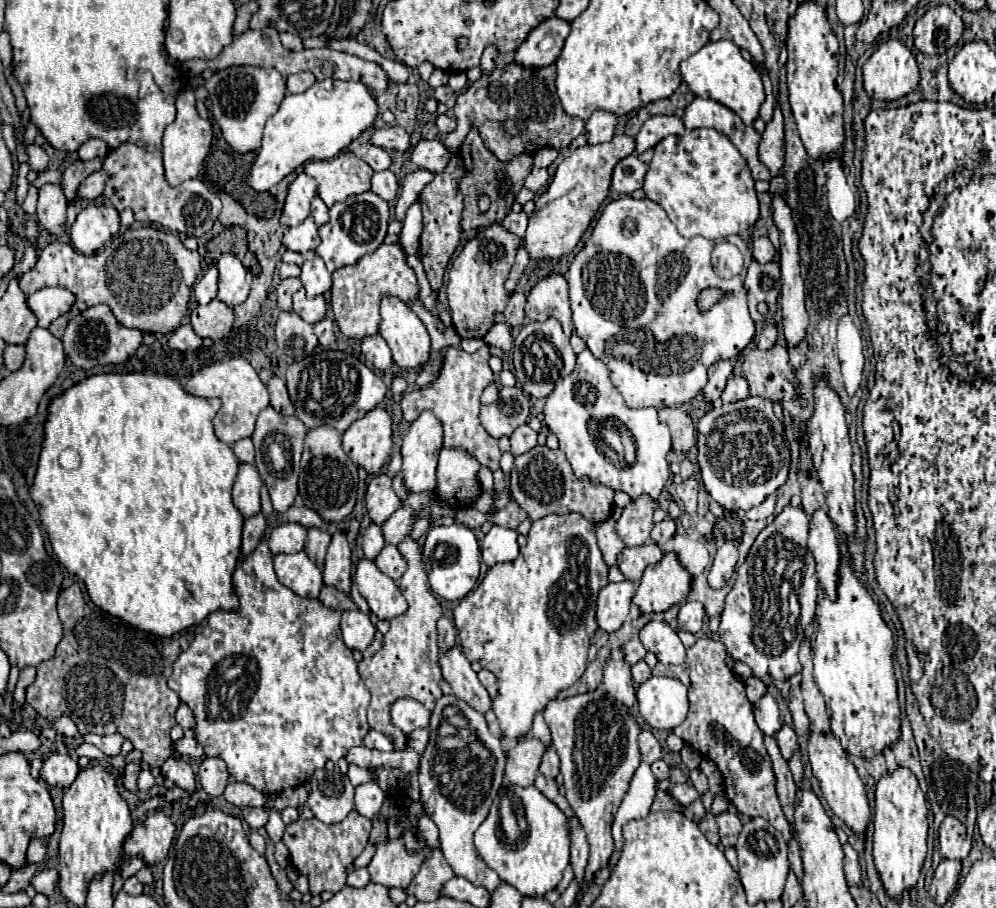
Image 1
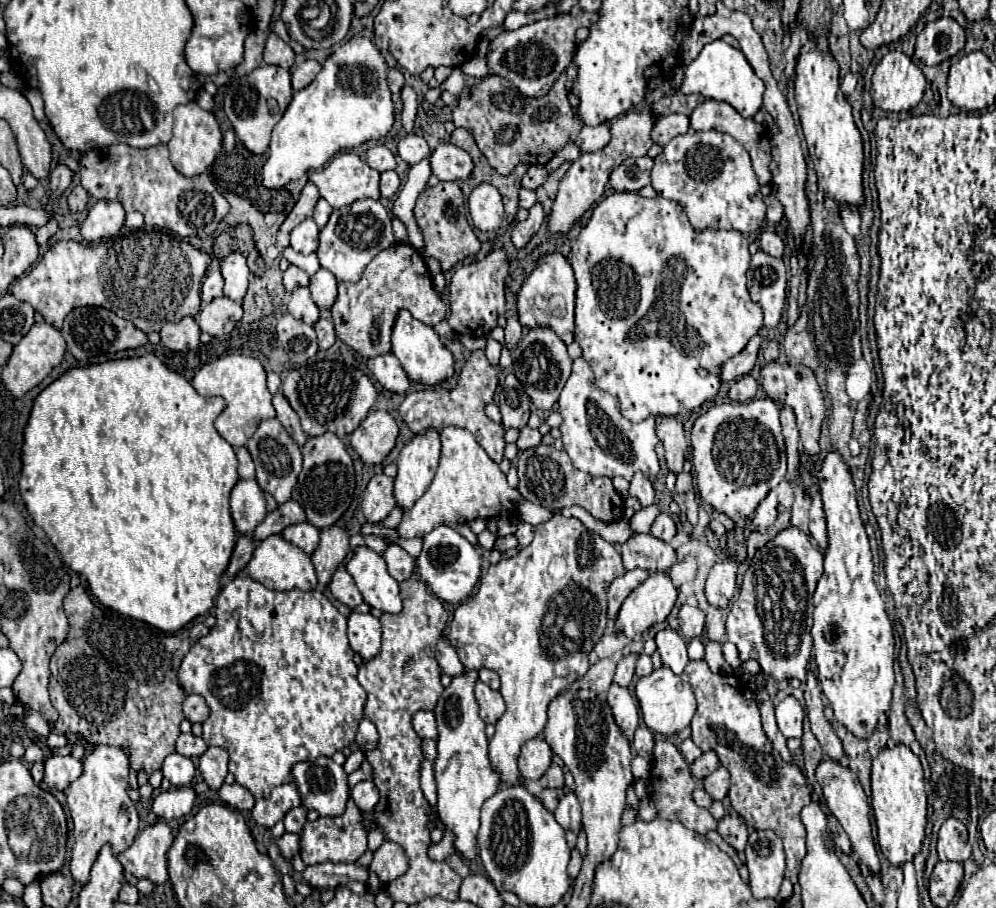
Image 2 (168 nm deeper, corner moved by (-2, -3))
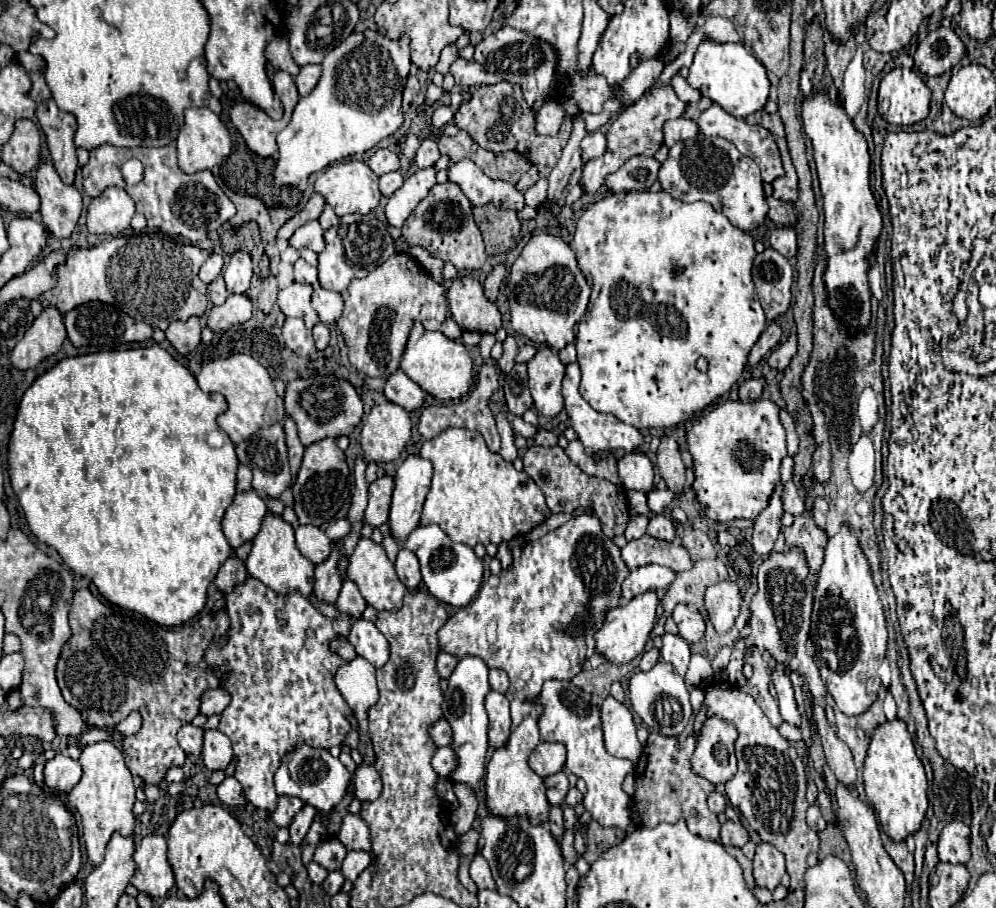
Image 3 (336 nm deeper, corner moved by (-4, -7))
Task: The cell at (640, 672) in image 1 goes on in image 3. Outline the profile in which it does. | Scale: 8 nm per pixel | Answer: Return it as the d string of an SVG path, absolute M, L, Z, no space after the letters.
M650 648L642 658L640 658L640 670L648 670L648 668L652 668L656 662L658 662L658 658L660 658L660 652L658 652L658 648Z

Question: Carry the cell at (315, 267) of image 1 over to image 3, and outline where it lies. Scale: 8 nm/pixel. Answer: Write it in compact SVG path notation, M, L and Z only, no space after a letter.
M314 288L312 294L312 306L320 316L320 322L324 324L334 324L344 308L342 296L338 292L332 290L324 290L324 288Z

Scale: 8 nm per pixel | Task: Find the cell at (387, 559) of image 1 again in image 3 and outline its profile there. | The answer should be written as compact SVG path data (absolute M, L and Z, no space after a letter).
M400 548L398 552L398 558L396 558L396 572L398 572L398 578L408 586L408 588L416 588L422 580L420 576L420 564L418 564L418 558L412 550L406 550L406 548Z

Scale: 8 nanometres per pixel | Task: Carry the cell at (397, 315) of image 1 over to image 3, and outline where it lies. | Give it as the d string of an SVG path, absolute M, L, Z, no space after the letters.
M416 322L410 332L400 368L422 390L426 390L430 396L438 400L460 400L462 396L470 392L472 358L470 358L468 348L458 340L446 338L442 332L428 332L426 328L422 328L420 322Z

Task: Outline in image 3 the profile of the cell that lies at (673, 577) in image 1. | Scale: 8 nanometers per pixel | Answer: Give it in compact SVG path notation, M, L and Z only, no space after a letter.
M646 592L646 594L636 596L636 600L630 600L624 606L608 610L602 628L594 634L596 652L602 654L608 662L618 664L618 666L628 664L632 658L636 658L638 654L642 654L642 650L644 650L644 646L646 646L646 642L650 638L654 620L656 620L656 608L658 608L658 604L660 604L660 600L658 600L656 592Z

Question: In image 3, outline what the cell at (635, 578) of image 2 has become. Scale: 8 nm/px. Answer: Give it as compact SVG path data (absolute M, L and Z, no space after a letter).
M646 564L630 572L626 582L622 584L622 598L620 604L628 604L634 596L644 594L648 590L656 590L658 594L666 592L674 582L676 572L660 564Z

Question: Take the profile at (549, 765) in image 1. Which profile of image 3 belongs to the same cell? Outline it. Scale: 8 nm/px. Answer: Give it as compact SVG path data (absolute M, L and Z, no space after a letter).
M558 772L558 774L552 774L544 780L546 788L548 788L548 800L550 804L554 806L564 806L566 802L566 792L568 792L568 778L564 772Z

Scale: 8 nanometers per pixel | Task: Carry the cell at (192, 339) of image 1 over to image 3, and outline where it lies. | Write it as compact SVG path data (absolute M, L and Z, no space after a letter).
M192 316L186 322L180 322L180 320L178 322L172 322L168 326L168 330L166 330L166 338L184 356L188 352L196 350L198 344L200 344L200 324L198 324L198 318Z

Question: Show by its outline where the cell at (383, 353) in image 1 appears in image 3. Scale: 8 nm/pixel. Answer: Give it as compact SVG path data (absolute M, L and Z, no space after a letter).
M396 370L384 386L384 396L408 412L416 412L424 404L424 390L412 382L402 370Z

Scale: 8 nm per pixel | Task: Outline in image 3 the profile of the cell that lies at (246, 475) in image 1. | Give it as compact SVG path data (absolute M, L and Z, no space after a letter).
M254 490L236 494L234 502L228 506L222 518L222 532L232 550L236 550L240 544L256 536L264 512L266 512L266 504Z

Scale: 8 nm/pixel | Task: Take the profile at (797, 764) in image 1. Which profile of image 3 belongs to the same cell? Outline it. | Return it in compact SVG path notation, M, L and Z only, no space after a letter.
M782 722L780 724L780 734L786 738L786 740L790 740L790 742L794 742L794 740L802 740L802 734L800 734L800 728L798 726L794 726L794 724L788 724L788 722Z

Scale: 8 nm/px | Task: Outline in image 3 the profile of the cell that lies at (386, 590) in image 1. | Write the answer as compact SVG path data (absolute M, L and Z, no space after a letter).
M360 538L358 540L358 546L354 548L354 552L352 552L350 560L348 560L346 574L358 586L360 594L364 596L364 600L370 606L374 606L376 610L400 610L400 604L402 604L404 594L415 591L406 588L400 582L400 578L396 576L394 564L388 560L382 544L376 544L370 538Z

